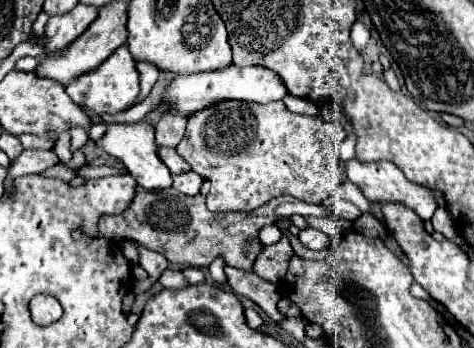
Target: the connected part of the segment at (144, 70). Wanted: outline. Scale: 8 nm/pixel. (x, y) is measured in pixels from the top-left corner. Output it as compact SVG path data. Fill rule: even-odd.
M137 62L136 68L139 72L141 91L133 105L139 104L149 95L160 73L158 68L149 62Z

